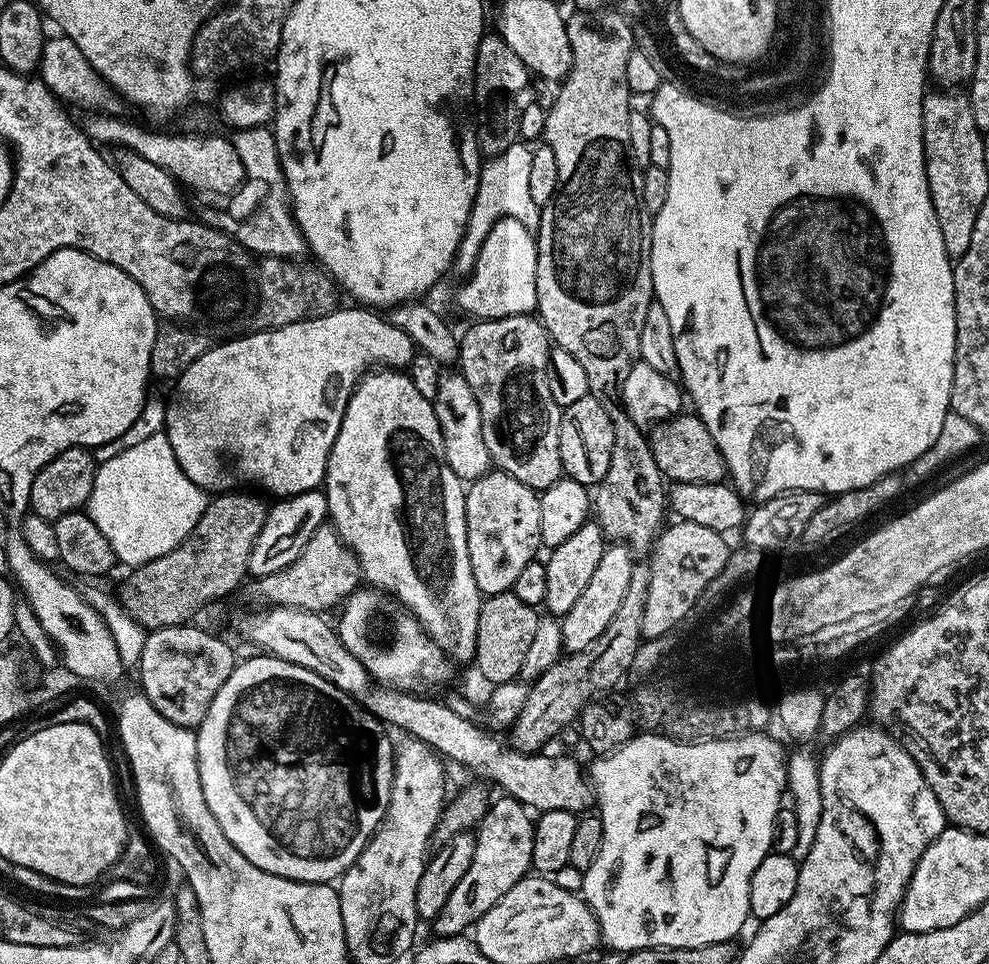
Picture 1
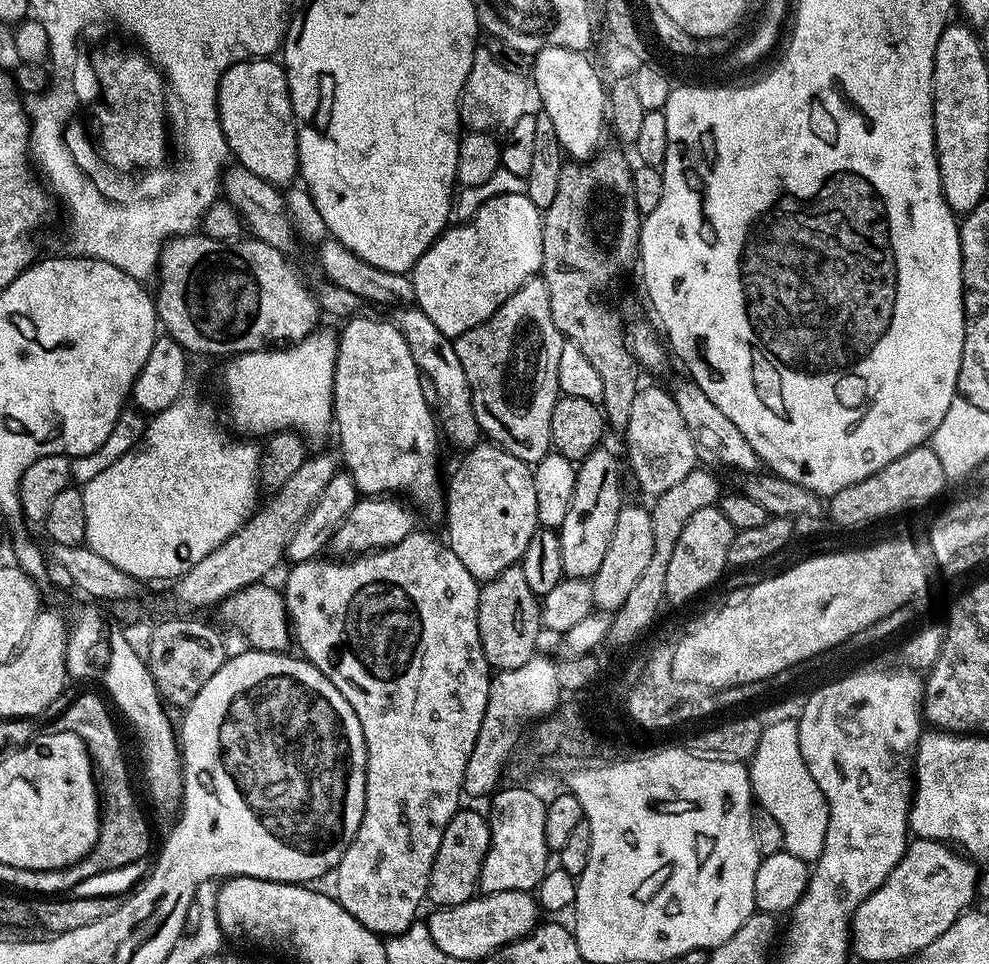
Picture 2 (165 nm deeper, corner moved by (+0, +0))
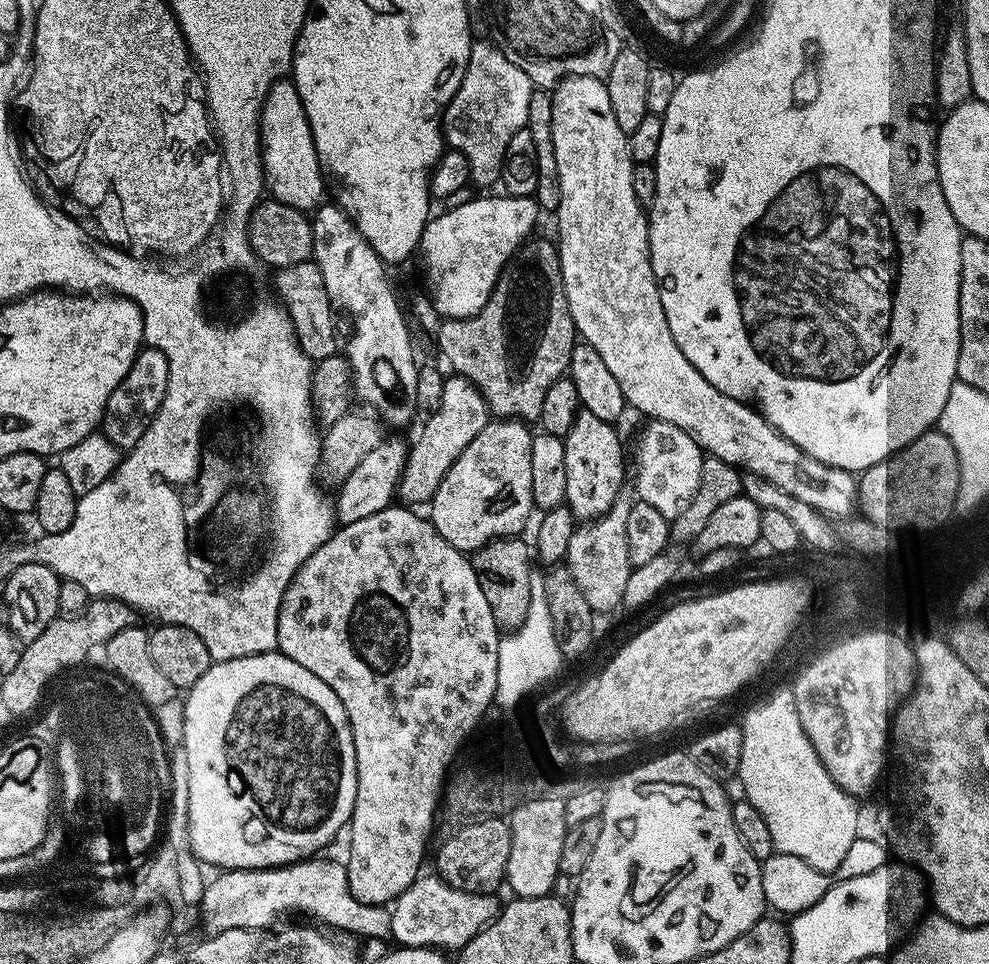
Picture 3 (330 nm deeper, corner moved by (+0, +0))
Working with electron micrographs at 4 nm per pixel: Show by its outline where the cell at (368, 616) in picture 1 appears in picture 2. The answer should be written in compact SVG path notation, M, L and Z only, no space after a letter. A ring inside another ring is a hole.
M417 530L412 532L402 542L389 548L382 548L374 552L353 555L351 558L331 558L324 560L301 560L291 565L288 577L284 580L282 595L284 605L288 611L288 622L292 629L295 647L300 647L303 659L313 664L350 702L358 722L362 726L364 744L368 748L366 758L366 794L364 795L364 813L362 822L358 826L358 834L350 842L350 846L342 854L334 869L336 889L334 895L338 903L366 930L376 933L381 938L397 936L402 930L417 923L416 911L420 903L425 903L428 894L428 879L430 870L434 866L434 854L438 854L438 846L442 842L442 834L454 818L454 814L462 807L462 789L466 762L474 750L474 742L478 738L478 730L482 726L482 718L486 714L488 695L492 685L493 673L488 667L488 659L482 650L480 631L478 630L478 604L480 602L481 585L472 576L470 570L458 560L443 539L431 536L428 532Z

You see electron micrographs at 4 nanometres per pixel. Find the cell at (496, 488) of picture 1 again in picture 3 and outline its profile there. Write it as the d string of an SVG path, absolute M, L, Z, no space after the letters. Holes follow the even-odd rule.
M492 418L488 425L458 454L454 466L446 470L446 478L442 478L442 486L433 494L430 501L430 519L432 525L460 552L471 554L482 545L492 540L516 538L528 524L528 515L534 512L532 503L532 487L530 486L530 446L533 433L528 432L529 425L515 418Z

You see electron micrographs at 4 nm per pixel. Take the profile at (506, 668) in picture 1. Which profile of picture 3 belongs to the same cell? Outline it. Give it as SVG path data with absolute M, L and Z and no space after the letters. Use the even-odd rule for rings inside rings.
M505 538L502 540L492 540L488 544L482 545L481 548L476 549L475 552L471 553L470 559L472 562L472 569L474 574L478 574L478 586L482 586L482 594L486 594L486 602L490 602L490 614L494 614L494 622L497 628L501 630L515 630L518 626L522 626L522 622L526 622L526 610L530 610L530 598L532 597L532 582L534 573L532 568L528 565L528 556L530 560L530 548L523 544L523 539L520 538Z

